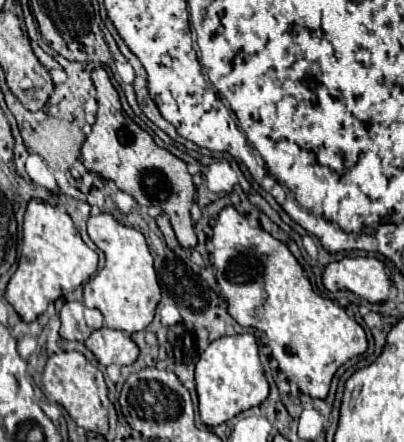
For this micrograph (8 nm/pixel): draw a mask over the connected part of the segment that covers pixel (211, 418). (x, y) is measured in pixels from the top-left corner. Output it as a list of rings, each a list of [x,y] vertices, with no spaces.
[[[234,334],[214,340],[196,364],[196,392],[200,420],[206,426],[218,426],[262,404],[268,398],[268,380],[258,358],[256,338],[252,334]]]

